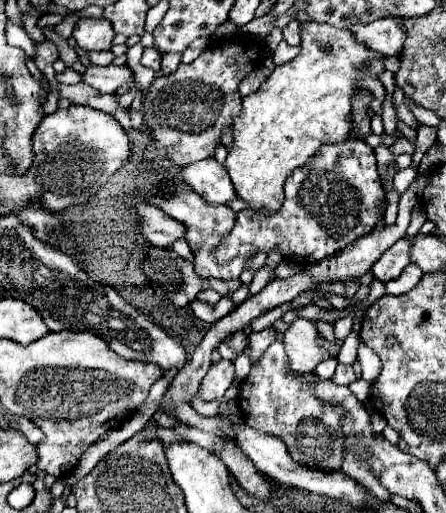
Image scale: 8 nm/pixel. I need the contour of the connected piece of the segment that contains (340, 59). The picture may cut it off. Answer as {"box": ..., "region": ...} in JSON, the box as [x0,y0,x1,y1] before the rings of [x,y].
{"box":[226,22,384,212],"region":[[[320,22],[302,24],[300,54],[294,60],[276,66],[274,72],[266,78],[266,82],[262,82],[262,86],[254,94],[242,98],[244,100],[242,112],[240,116],[234,118],[232,124],[234,144],[226,158],[226,170],[232,178],[232,184],[236,186],[238,196],[248,204],[248,208],[254,210],[266,208],[276,212],[284,202],[286,178],[296,168],[304,166],[326,142],[340,144],[350,138],[352,96],[364,90],[358,86],[358,82],[366,78],[378,80],[382,72],[384,72],[384,56],[376,54],[376,50],[370,50],[368,46],[358,42],[352,32],[338,30]]]}

